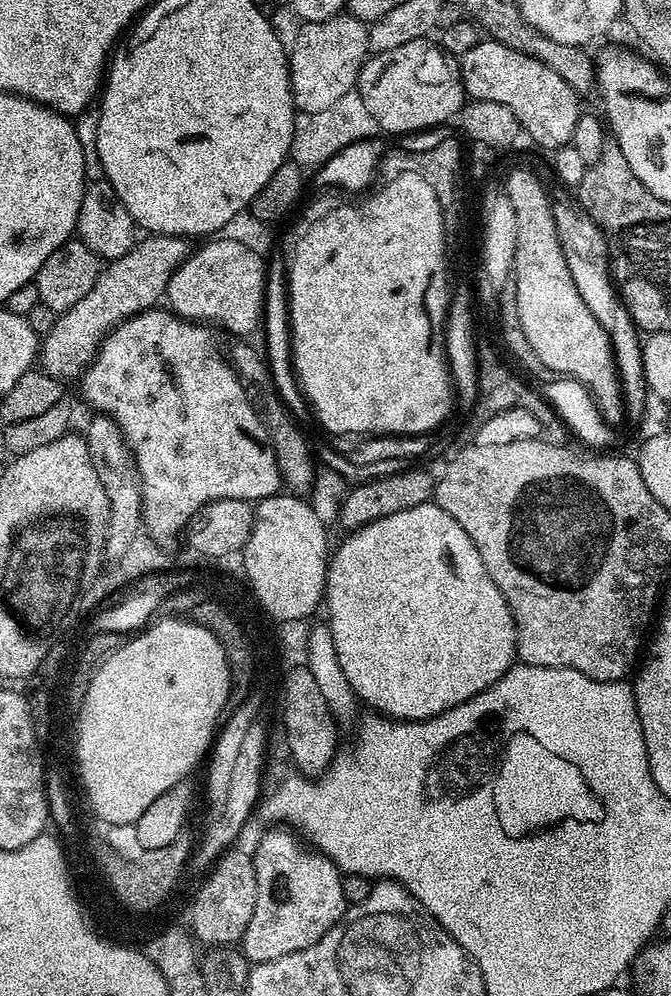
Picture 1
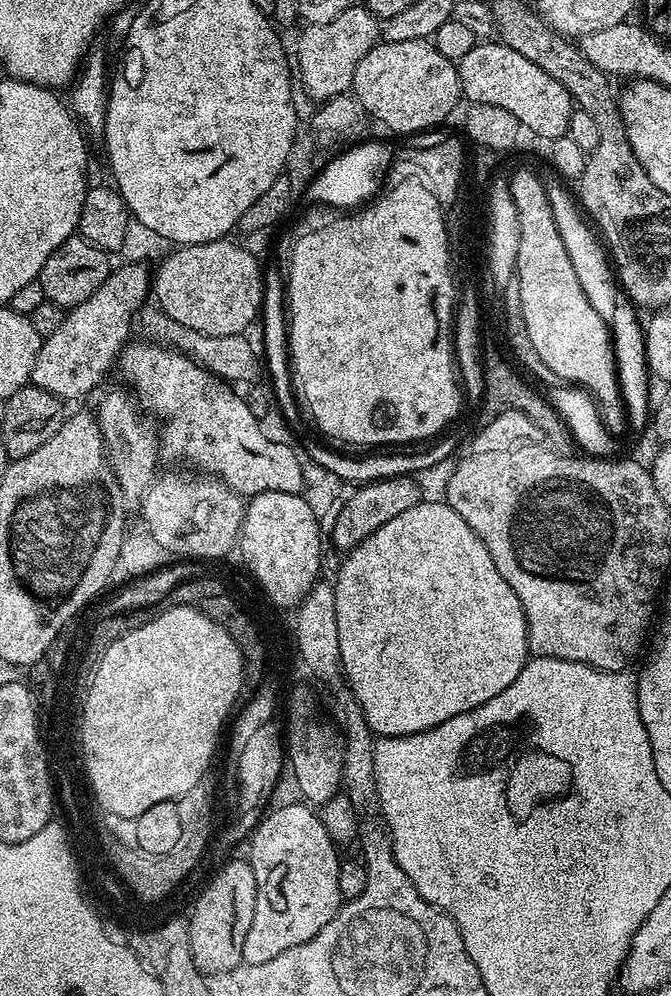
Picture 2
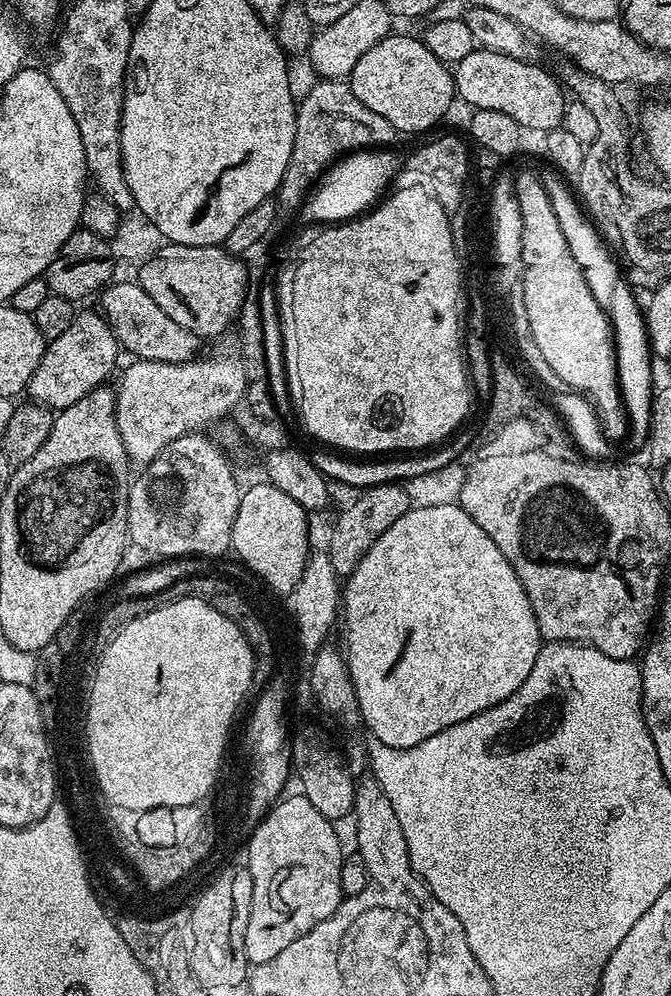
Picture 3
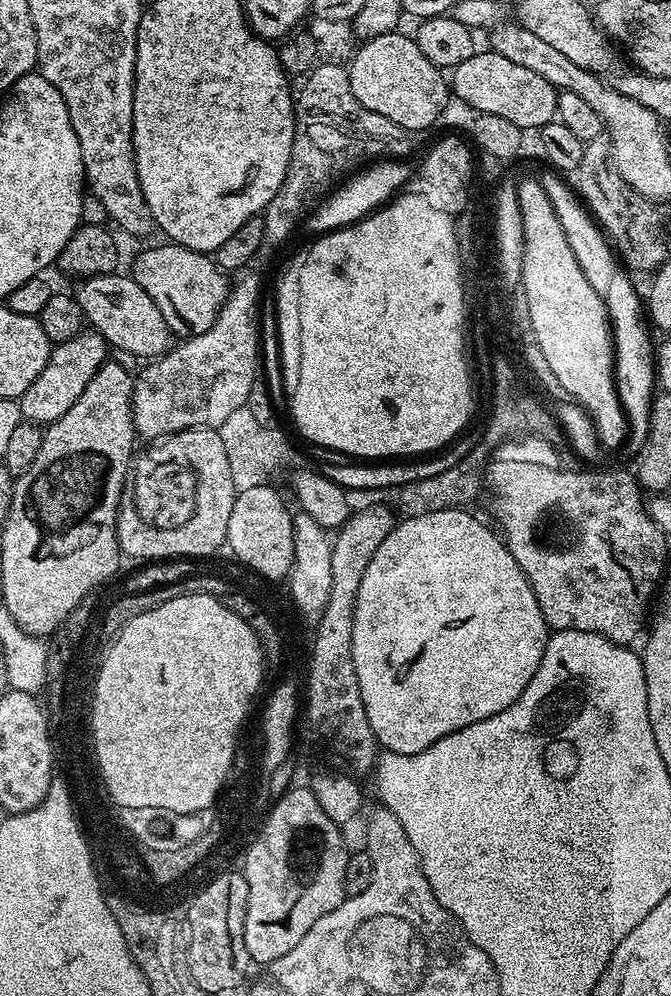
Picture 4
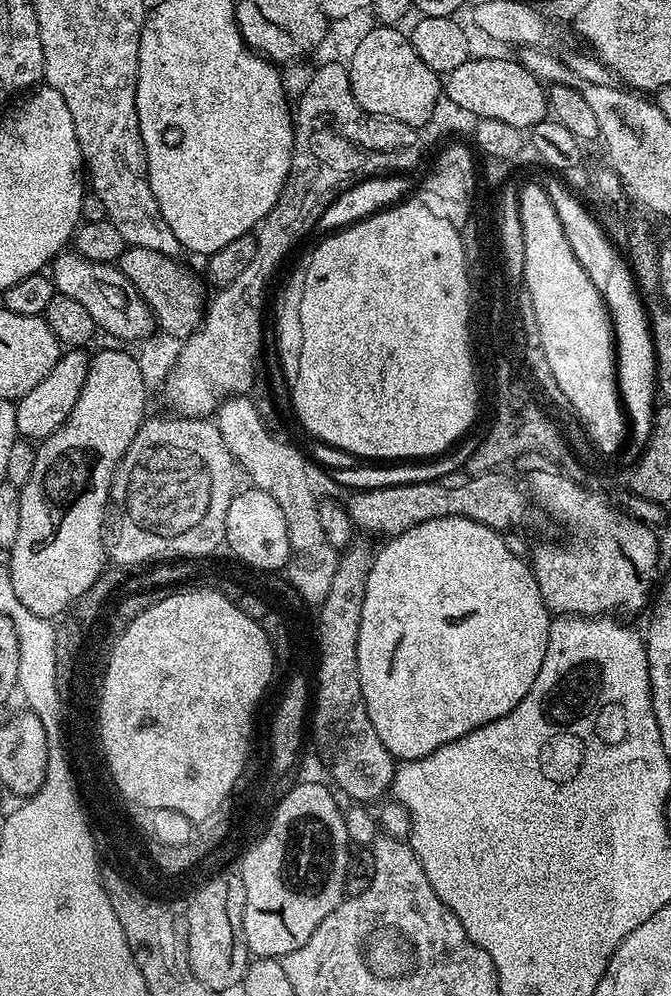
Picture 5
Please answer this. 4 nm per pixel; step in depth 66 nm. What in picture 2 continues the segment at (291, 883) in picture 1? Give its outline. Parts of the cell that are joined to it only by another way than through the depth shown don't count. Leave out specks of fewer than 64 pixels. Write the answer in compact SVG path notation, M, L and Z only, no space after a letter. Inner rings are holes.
M299 803L284 804L274 810L272 808L250 836L250 863L254 870L256 901L254 922L250 922L250 934L246 934L246 942L242 946L243 963L248 966L270 962L270 958L278 958L278 954L282 954L282 950L290 950L290 946L302 946L302 942L310 942L310 938L314 938L318 930L326 926L326 922L333 920L342 907L338 890L338 870L342 856L336 853L337 841L323 819L317 813L315 816L307 803Z

